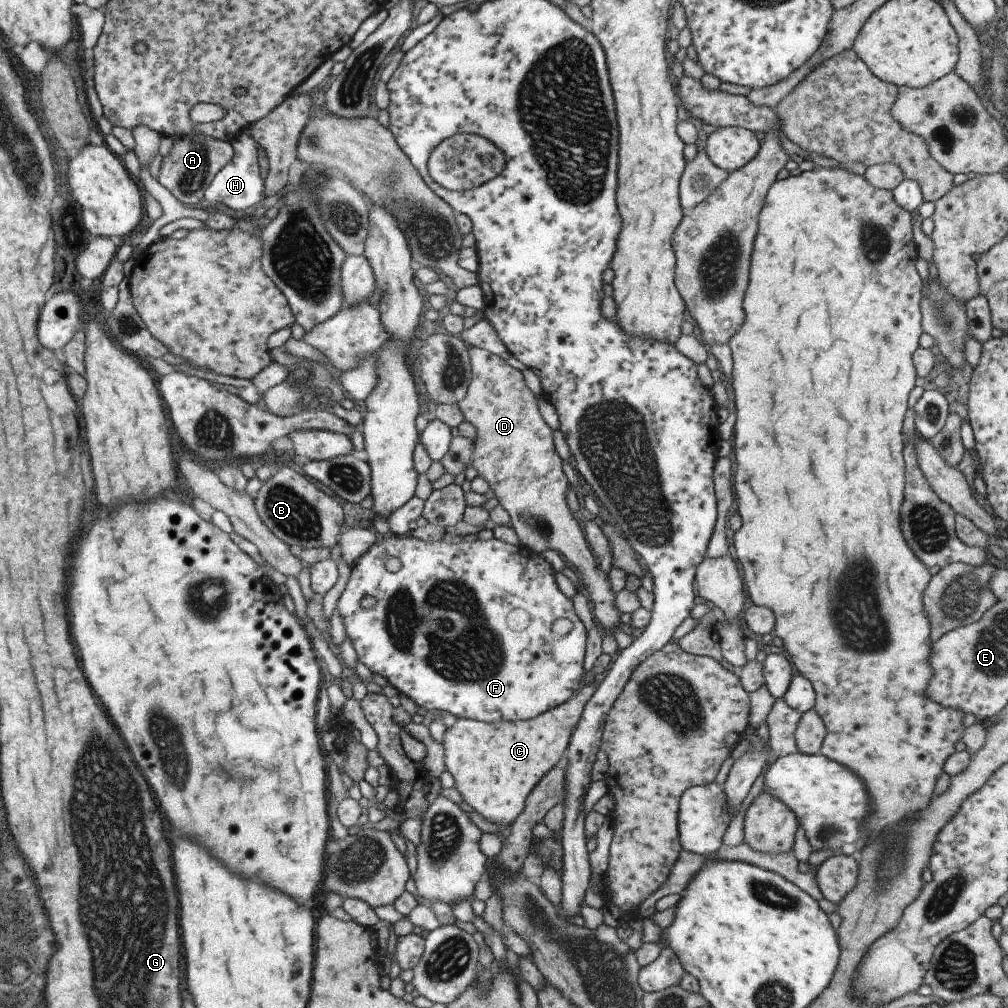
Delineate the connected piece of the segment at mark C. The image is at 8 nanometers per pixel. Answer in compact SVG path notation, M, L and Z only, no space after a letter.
M582 684L580 689L563 704L531 718L531 720L515 720L515 722L481 722L457 718L449 728L445 728L442 747L445 770L452 776L454 788L462 800L473 812L481 815L486 821L506 828L511 826L525 806L535 784L563 759L565 748L569 744L574 728L578 724L585 704L591 699L595 688L589 684Z

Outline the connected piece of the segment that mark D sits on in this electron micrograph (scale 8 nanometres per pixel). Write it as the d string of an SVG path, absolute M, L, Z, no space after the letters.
M473 346L467 347L467 355L469 356L471 381L467 393L462 400L456 403L456 406L464 421L469 422L476 432L472 439L474 450L470 465L477 475L488 484L499 506L507 512L510 527L515 532L520 545L540 555L545 550L554 550L555 553L561 554L569 564L575 566L576 574L582 585L582 593L590 603L590 613L602 634L601 653L614 657L619 647L615 638L615 630L620 623L620 613L613 606L615 595L609 588L608 576L599 570L598 562L567 506L566 496L573 479L562 471L561 458L557 456L555 446L553 446L553 431L539 414L537 398L525 386L521 372L511 368L503 358Z

